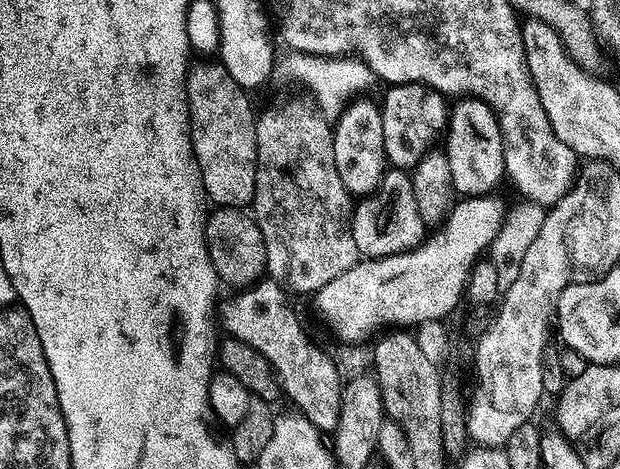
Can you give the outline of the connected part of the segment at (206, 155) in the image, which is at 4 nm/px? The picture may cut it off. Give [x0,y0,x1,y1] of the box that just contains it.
[185,58,257,209]

